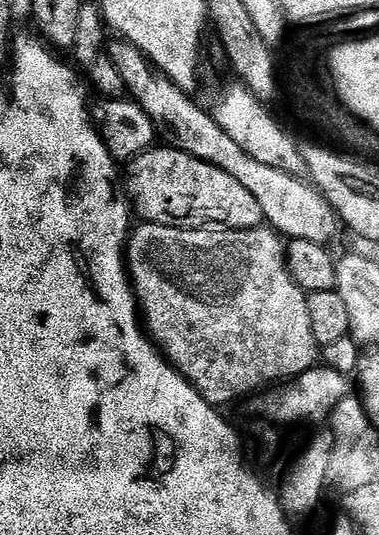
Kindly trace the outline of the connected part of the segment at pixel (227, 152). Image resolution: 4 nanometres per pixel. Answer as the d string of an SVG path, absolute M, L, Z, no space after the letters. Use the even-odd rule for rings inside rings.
M115 38L110 41L109 47L113 66L117 66L130 99L136 100L141 110L145 110L145 114L153 118L156 133L164 145L193 158L201 158L201 162L209 162L217 166L217 170L225 170L225 174L237 178L237 182L241 182L241 186L245 186L245 190L249 190L249 194L257 198L264 221L278 232L280 237L288 241L304 240L326 245L332 243L335 231L341 228L341 221L333 206L329 206L329 202L314 184L285 170L265 166L265 162L257 162L257 158L251 157L242 146L233 142L233 138L229 138L229 134L225 134L225 130L221 130L208 109L206 112L194 104L188 93L178 88L164 72L154 68L145 58L145 54L141 54L141 50L137 50L129 41Z

